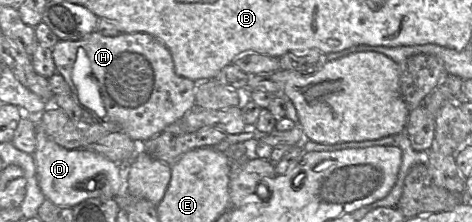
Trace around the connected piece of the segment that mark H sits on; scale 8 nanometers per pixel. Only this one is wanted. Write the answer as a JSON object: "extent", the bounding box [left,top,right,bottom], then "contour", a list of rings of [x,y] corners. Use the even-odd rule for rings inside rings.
{"extent":[52,31,197,144],"contour":[[[93,31],[81,40],[61,40],[52,48],[53,59],[56,65],[57,72],[63,76],[67,84],[70,86],[71,95],[75,101],[86,110],[96,122],[99,123],[116,123],[121,131],[127,134],[132,140],[140,144],[146,140],[161,134],[167,126],[175,123],[186,115],[191,109],[196,106],[196,88],[197,83],[193,80],[182,77],[176,74],[173,57],[168,48],[158,39],[147,33],[120,33],[116,36],[104,36],[99,32]]]}

